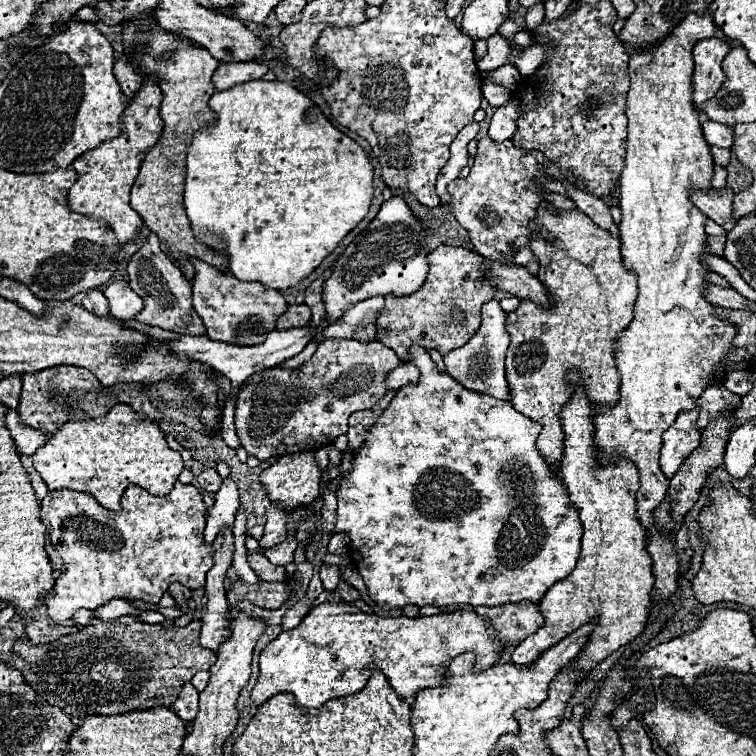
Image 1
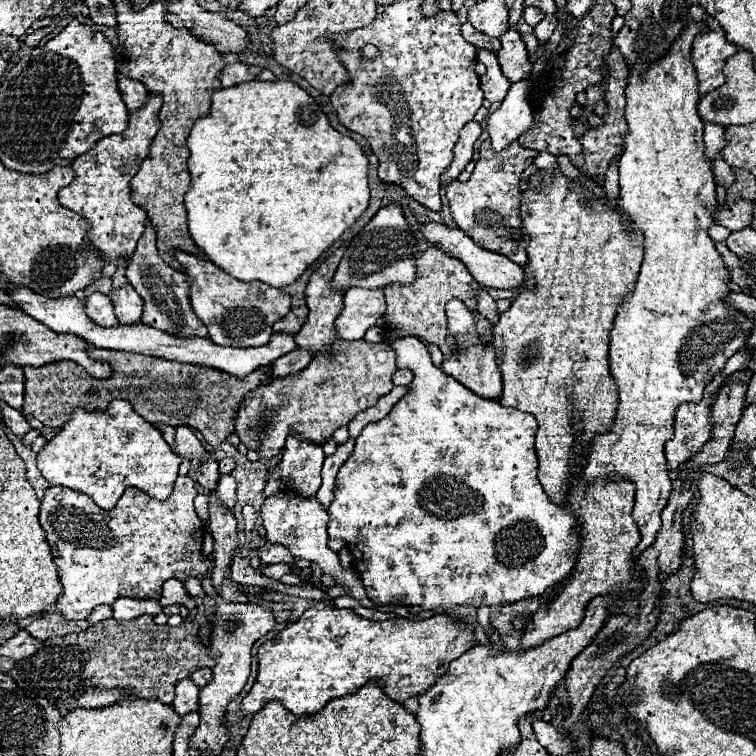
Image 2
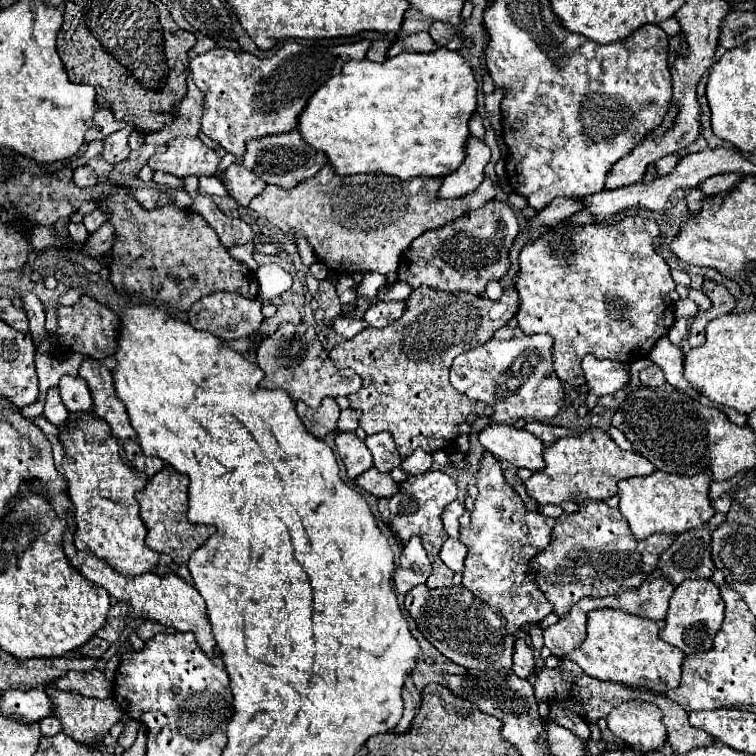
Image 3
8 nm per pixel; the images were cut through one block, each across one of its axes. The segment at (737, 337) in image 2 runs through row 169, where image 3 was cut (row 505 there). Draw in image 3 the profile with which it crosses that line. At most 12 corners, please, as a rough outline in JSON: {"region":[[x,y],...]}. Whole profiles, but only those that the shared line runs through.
{"region":[[656,470],[618,482],[638,540],[678,536],[714,516],[710,472]]}

